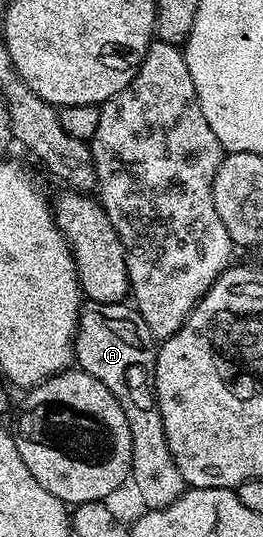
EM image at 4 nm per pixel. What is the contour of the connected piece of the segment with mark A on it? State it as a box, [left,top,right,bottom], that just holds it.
[74,303,188,509]

